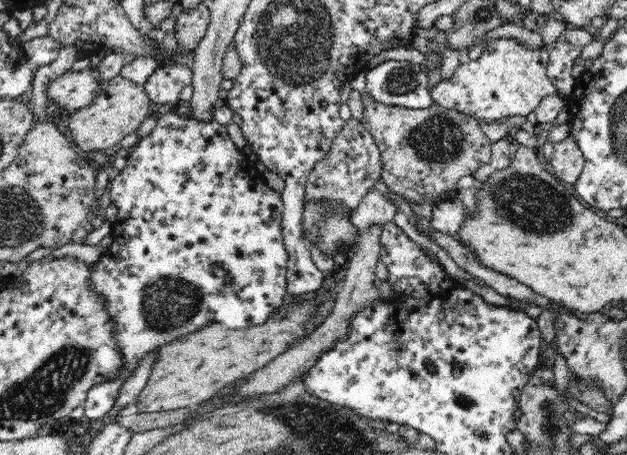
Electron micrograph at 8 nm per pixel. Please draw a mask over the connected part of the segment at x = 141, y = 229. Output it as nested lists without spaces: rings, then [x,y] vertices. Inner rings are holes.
[[[164,109],[151,133],[147,134],[147,137],[142,137],[134,147],[133,152],[127,155],[126,167],[110,182],[110,200],[118,209],[117,219],[112,223],[110,235],[112,243],[105,249],[105,253],[99,258],[99,261],[96,261],[88,279],[90,281],[88,286],[95,295],[100,295],[104,299],[104,309],[108,311],[108,315],[114,321],[112,336],[125,363],[123,363],[117,379],[97,383],[89,389],[84,408],[84,417],[88,420],[98,420],[107,415],[108,411],[115,406],[123,383],[136,371],[143,357],[155,352],[155,349],[215,323],[219,323],[227,329],[245,329],[249,325],[263,325],[275,313],[275,309],[279,309],[283,305],[288,266],[288,253],[282,236],[284,203],[281,194],[268,187],[262,179],[262,175],[255,171],[255,164],[249,160],[249,157],[239,151],[240,149],[233,144],[231,137],[227,134],[226,125],[221,125],[215,120],[208,122],[195,120],[191,116],[187,117],[176,111],[170,112],[168,109]]]

